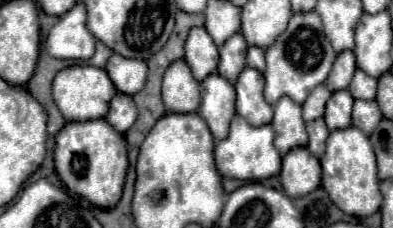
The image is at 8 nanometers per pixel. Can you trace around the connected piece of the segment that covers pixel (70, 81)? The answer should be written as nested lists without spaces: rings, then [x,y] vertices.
[[[71,66],[67,70],[61,70],[53,82],[55,104],[59,106],[61,114],[67,118],[67,122],[105,118],[107,110],[109,110],[109,102],[115,96],[115,92],[117,90],[115,90],[113,82],[109,80],[107,72],[101,68],[93,68],[93,66]]]

